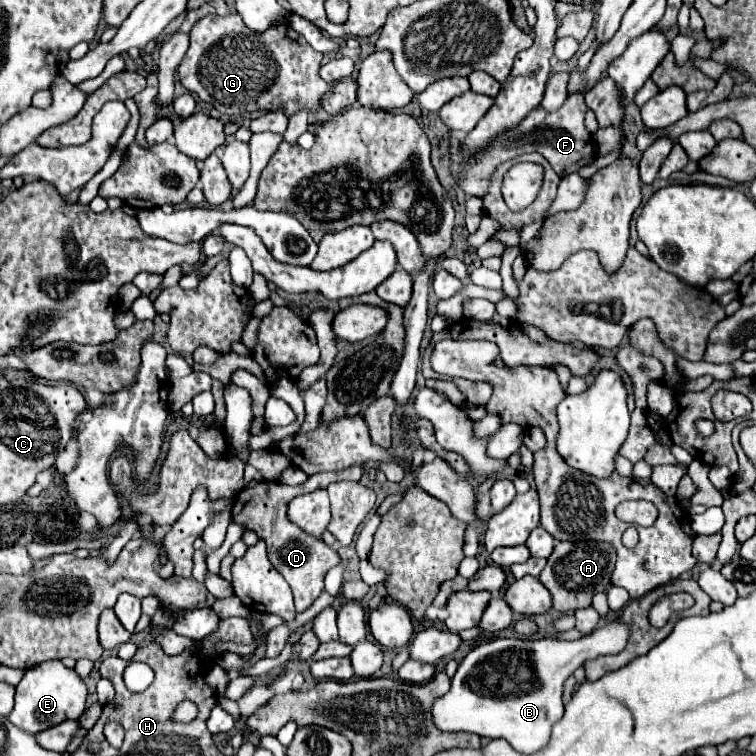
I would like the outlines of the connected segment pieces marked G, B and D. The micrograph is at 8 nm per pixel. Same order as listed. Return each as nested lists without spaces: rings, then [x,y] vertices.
[[[237,13],[225,15],[225,17],[221,17],[221,15],[207,15],[207,17],[199,19],[199,21],[193,25],[189,37],[191,37],[189,51],[185,53],[185,57],[183,57],[183,61],[181,61],[179,69],[177,69],[177,71],[179,71],[179,79],[181,79],[181,83],[183,83],[185,89],[197,93],[201,101],[211,103],[211,105],[213,105],[219,113],[223,113],[223,115],[229,115],[229,117],[245,117],[245,115],[249,115],[249,117],[251,117],[251,115],[257,115],[259,111],[261,111],[261,113],[269,113],[269,111],[279,111],[279,109],[285,113],[285,117],[291,117],[293,113],[297,113],[297,111],[301,111],[301,109],[307,109],[309,113],[311,113],[311,111],[317,113],[317,111],[321,109],[321,99],[323,99],[329,91],[333,91],[333,85],[335,85],[335,83],[327,83],[327,85],[325,85],[325,81],[323,81],[321,75],[319,75],[323,53],[315,51],[315,49],[305,41],[303,35],[299,35],[297,31],[293,31],[293,27],[291,27],[289,23],[277,23],[277,27],[269,27],[269,31],[257,33],[257,31],[249,31],[249,27],[245,27],[241,15],[237,15]]]
[[[609,621],[577,641],[555,639],[493,639],[473,647],[459,663],[451,689],[439,697],[431,711],[441,731],[465,731],[481,737],[503,737],[523,753],[537,753],[551,737],[553,725],[563,717],[563,683],[587,659],[617,655],[627,647],[629,623]]]
[[[353,465],[349,469],[339,471],[339,477],[337,477],[335,471],[317,473],[317,475],[311,475],[303,485],[297,485],[297,487],[289,487],[285,483],[273,483],[273,481],[257,483],[251,489],[243,489],[233,499],[233,509],[231,509],[233,521],[241,523],[245,529],[253,529],[261,539],[265,539],[267,551],[269,551],[269,559],[271,559],[273,567],[289,583],[289,587],[293,591],[293,597],[295,597],[295,607],[297,607],[299,613],[305,611],[319,597],[319,593],[323,591],[325,573],[331,567],[335,567],[341,559],[339,559],[337,551],[333,551],[331,547],[327,547],[323,543],[323,539],[305,535],[297,525],[287,521],[287,517],[285,517],[287,505],[289,505],[289,501],[293,497],[303,495],[303,493],[311,493],[315,489],[323,489],[329,483],[335,483],[335,481],[359,481],[363,473],[365,473],[365,469],[361,465]]]

